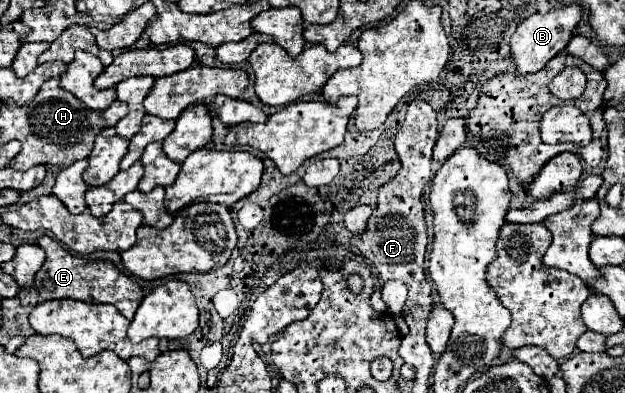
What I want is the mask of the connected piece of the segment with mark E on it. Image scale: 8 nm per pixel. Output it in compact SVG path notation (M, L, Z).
M41 236L37 244L47 254L43 268L35 274L35 288L37 288L41 300L73 298L73 300L83 300L83 302L87 300L87 302L113 304L115 308L119 308L121 314L125 314L125 318L129 318L129 320L133 318L137 306L143 300L143 290L133 278L125 276L113 262L87 260L83 256L71 254L65 248L61 248L61 244L55 238L49 238L49 236Z

